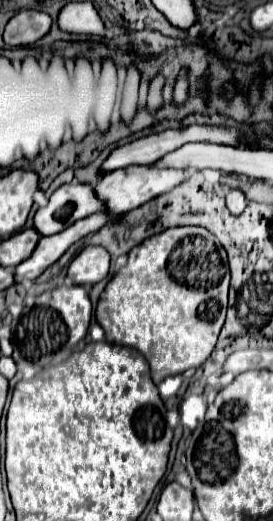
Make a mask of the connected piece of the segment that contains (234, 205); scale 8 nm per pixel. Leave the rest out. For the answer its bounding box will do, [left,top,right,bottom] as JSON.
[227,189,247,215]

